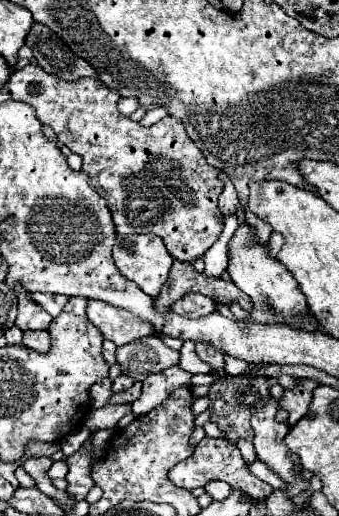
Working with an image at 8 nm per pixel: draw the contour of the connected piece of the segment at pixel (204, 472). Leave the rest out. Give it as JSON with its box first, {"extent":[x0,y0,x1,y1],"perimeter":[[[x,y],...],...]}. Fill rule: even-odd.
{"extent":[169,437,273,499],"perimeter":[[[205,437],[197,447],[195,447],[195,453],[185,459],[183,463],[175,465],[169,473],[169,479],[177,485],[177,487],[183,487],[183,489],[195,489],[195,487],[205,487],[207,481],[225,481],[229,483],[233,489],[241,489],[245,491],[247,495],[251,495],[253,499],[261,499],[261,497],[269,497],[273,493],[273,487],[261,479],[257,479],[249,469],[247,465],[243,463],[241,459],[241,453],[237,449],[237,445],[229,439],[213,439],[213,437]]]}

